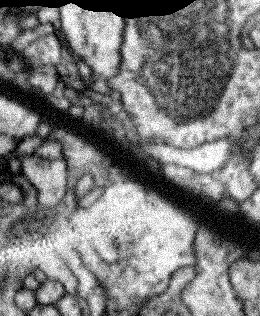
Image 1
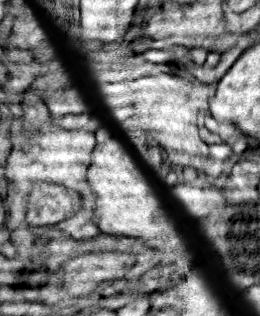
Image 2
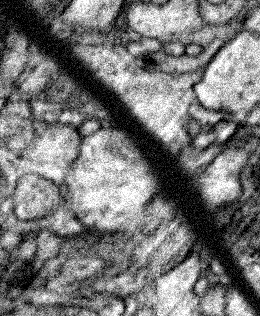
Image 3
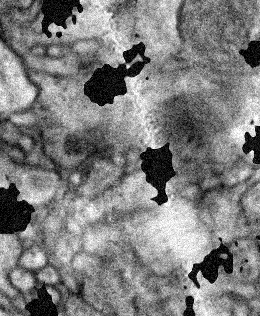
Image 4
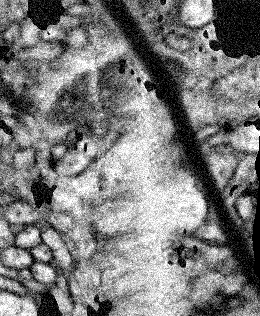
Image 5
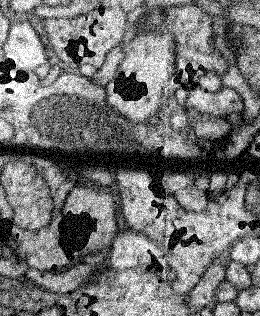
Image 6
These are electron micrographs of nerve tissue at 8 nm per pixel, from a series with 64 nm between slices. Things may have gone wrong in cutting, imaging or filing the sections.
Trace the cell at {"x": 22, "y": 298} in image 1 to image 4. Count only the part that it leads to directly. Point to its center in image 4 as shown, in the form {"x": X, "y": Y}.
{"x": 31, "y": 229}

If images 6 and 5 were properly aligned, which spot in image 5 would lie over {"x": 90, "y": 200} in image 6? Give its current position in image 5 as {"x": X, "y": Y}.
{"x": 176, "y": 193}

